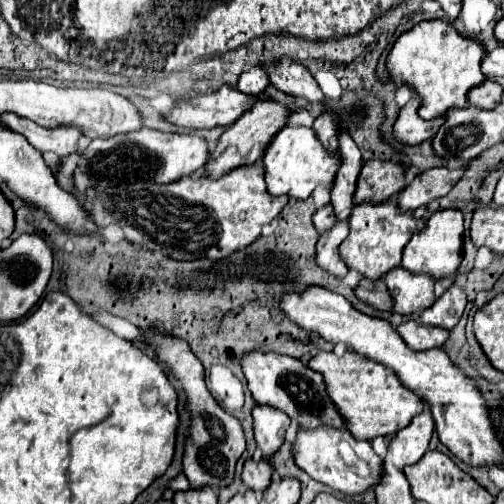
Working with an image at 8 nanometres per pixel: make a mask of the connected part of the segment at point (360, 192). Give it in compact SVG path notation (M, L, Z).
M370 158L360 172L356 188L356 204L364 200L388 200L396 196L404 186L404 166L400 160Z

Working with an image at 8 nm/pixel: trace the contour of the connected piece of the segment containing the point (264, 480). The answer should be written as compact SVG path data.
M248 458L246 460L246 464L244 464L244 472L242 472L242 482L248 486L248 488L252 488L254 492L258 492L258 494L262 494L268 486L270 486L270 482L272 482L272 464L264 458L264 460L252 460L252 458Z

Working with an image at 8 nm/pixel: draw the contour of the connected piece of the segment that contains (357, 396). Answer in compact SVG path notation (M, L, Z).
M318 352L310 362L308 362L308 368L312 368L314 372L320 372L322 378L326 380L326 394L330 396L330 400L334 400L334 406L338 408L340 416L344 418L344 424L346 424L346 430L358 438L358 440L372 440L376 436L388 436L388 434L394 434L402 428L406 428L410 424L410 420L422 412L424 404L422 400L418 398L418 394L410 392L400 380L398 376L394 376L394 370L374 362L374 360L368 360L368 358L362 358L358 356L356 352L346 352L344 356L336 356L334 352Z

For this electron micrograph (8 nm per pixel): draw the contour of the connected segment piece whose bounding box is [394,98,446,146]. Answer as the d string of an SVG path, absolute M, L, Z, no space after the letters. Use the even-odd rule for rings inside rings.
M412 98L402 110L400 116L394 124L394 138L402 144L414 146L414 144L422 144L428 138L434 138L434 132L438 132L438 128L444 124L446 116L436 116L432 120L424 120L418 116L418 104L422 104L422 100Z

